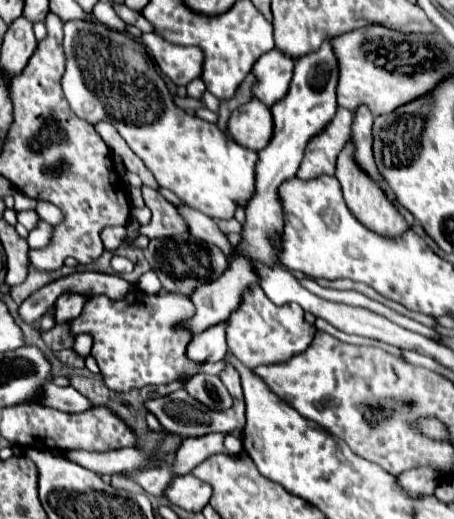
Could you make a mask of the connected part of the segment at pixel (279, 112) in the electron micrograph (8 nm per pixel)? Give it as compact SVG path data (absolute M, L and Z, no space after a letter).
M325 38L319 50L309 52L295 60L295 74L293 74L291 86L285 98L281 98L281 102L275 102L271 108L275 132L269 146L259 152L257 192L245 210L247 222L243 226L243 242L239 244L243 254L247 254L247 258L251 260L261 260L265 264L277 262L277 252L269 244L269 238L279 234L283 228L283 208L277 196L277 188L285 180L295 176L309 140L321 134L321 130L325 130L325 126L333 120L337 112L335 88L339 78L339 66L337 66L337 56L333 52L331 40L333 38Z

